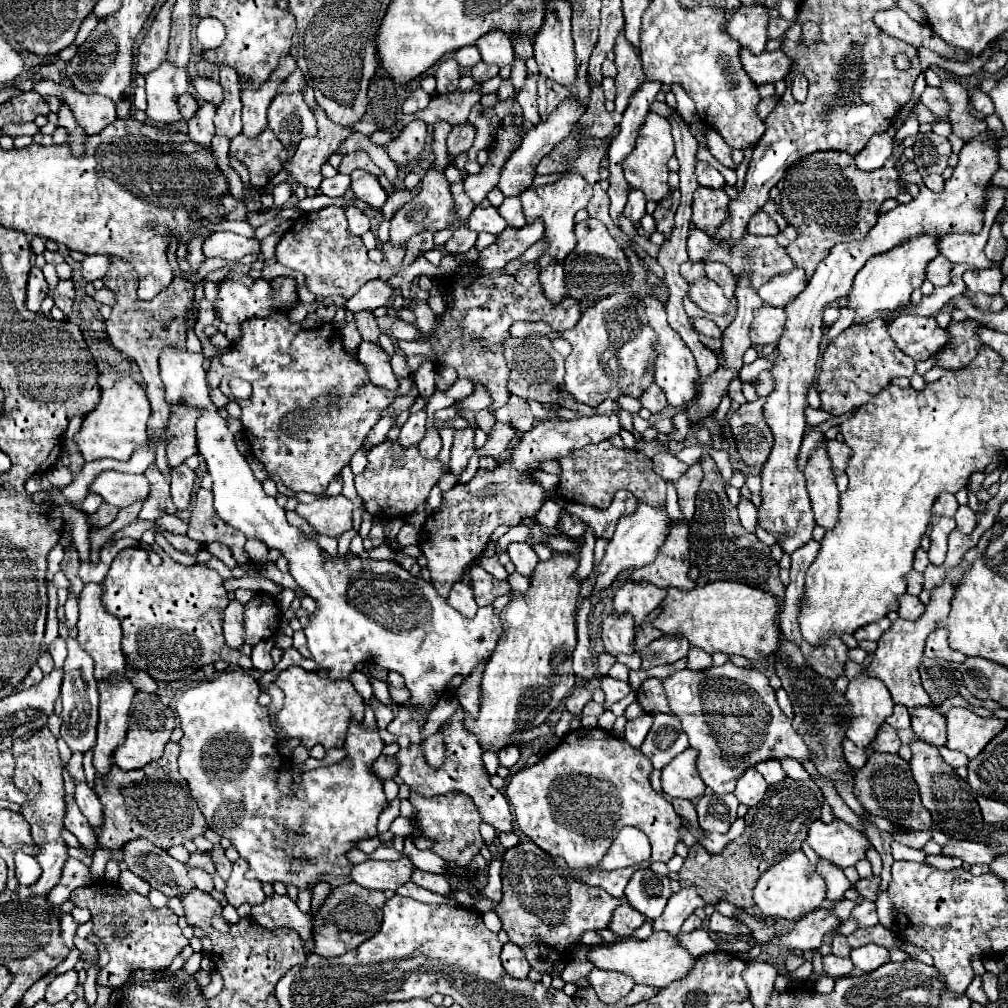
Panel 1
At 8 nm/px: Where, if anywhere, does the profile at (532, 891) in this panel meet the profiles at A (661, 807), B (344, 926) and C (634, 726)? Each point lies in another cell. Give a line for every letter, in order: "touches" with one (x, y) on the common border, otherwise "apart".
A: touches (570, 872)
B: apart
C: apart

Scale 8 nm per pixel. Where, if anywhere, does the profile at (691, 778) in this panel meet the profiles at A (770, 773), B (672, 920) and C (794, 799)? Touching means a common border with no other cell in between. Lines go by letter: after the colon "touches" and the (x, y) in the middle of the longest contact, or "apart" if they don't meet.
A: apart
B: apart
C: apart

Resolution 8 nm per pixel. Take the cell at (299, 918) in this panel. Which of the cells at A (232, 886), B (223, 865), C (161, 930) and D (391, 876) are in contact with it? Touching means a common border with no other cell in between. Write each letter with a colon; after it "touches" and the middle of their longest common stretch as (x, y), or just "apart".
A: touches (259, 903)
B: apart
C: apart
D: apart

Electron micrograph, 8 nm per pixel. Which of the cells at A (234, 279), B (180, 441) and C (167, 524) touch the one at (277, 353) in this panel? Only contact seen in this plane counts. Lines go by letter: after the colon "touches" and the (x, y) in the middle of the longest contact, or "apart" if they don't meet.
A: touches (257, 317)
B: apart
C: apart

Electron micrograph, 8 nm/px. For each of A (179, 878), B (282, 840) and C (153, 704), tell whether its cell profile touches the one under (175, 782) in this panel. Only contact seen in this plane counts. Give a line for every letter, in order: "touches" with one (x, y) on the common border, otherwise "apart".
A: touches (147, 839)
B: touches (188, 786)
C: touches (145, 764)

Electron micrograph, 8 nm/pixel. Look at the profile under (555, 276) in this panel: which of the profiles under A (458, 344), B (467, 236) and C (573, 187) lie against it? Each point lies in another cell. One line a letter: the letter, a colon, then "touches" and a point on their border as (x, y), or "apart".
A: touches (545, 294)
B: apart
C: touches (550, 263)

